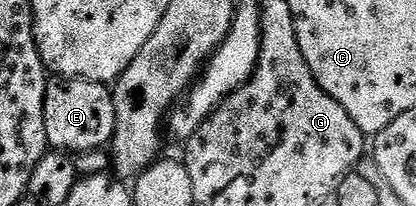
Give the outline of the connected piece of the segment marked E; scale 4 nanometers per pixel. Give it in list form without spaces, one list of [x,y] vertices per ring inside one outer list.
[[[54,76],[45,82],[43,119],[47,127],[47,139],[54,150],[76,155],[105,149],[112,142],[115,131],[112,88],[103,81]]]

